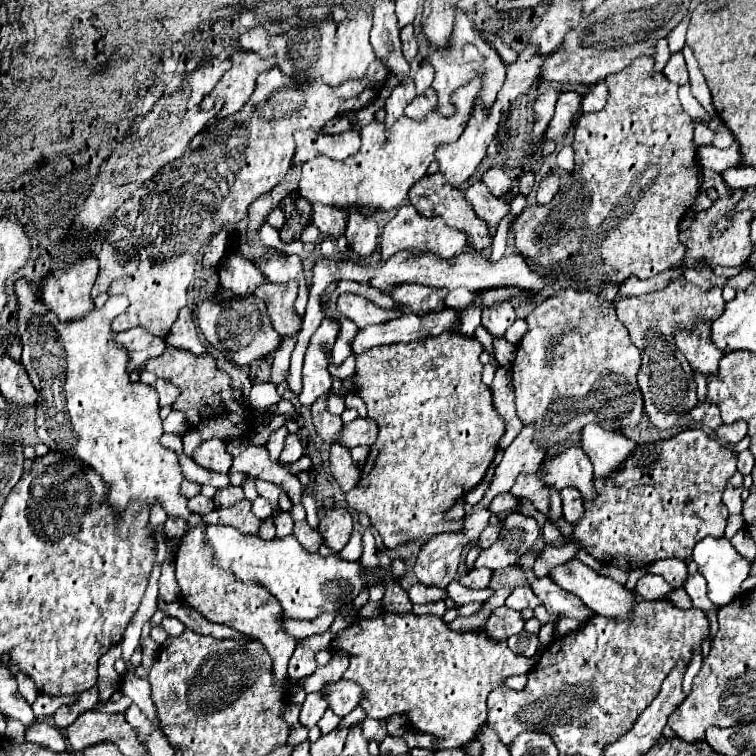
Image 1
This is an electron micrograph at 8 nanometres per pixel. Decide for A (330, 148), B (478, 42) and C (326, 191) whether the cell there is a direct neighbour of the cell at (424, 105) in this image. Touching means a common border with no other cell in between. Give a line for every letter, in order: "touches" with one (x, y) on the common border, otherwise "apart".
A: apart
B: touches (437, 97)
C: touches (422, 118)

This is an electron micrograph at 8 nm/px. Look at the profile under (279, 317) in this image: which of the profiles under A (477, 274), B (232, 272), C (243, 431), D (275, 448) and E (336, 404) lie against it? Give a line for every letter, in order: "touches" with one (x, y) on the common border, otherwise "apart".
A: touches (301, 328)
B: touches (258, 286)
C: apart
D: apart
E: apart

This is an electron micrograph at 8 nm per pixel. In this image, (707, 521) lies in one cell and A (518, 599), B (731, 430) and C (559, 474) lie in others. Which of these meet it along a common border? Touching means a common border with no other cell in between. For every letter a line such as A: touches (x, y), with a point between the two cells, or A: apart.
A: apart
B: touches (725, 445)
C: touches (596, 491)

